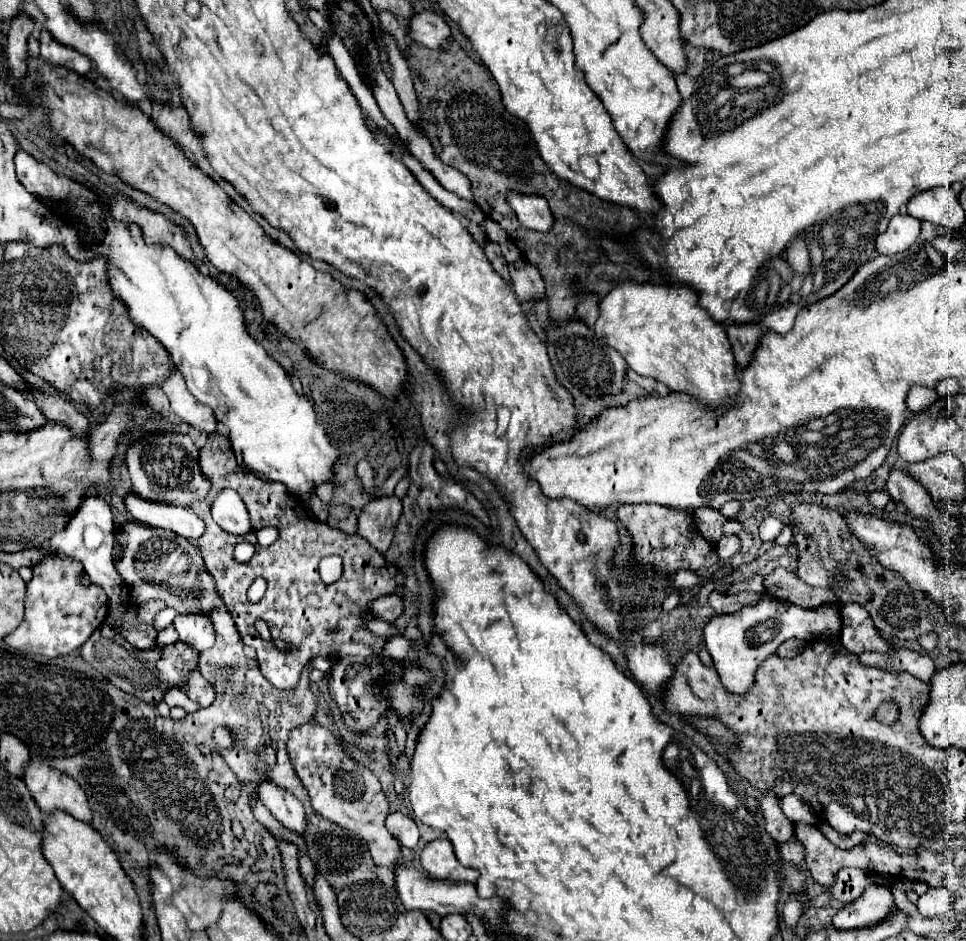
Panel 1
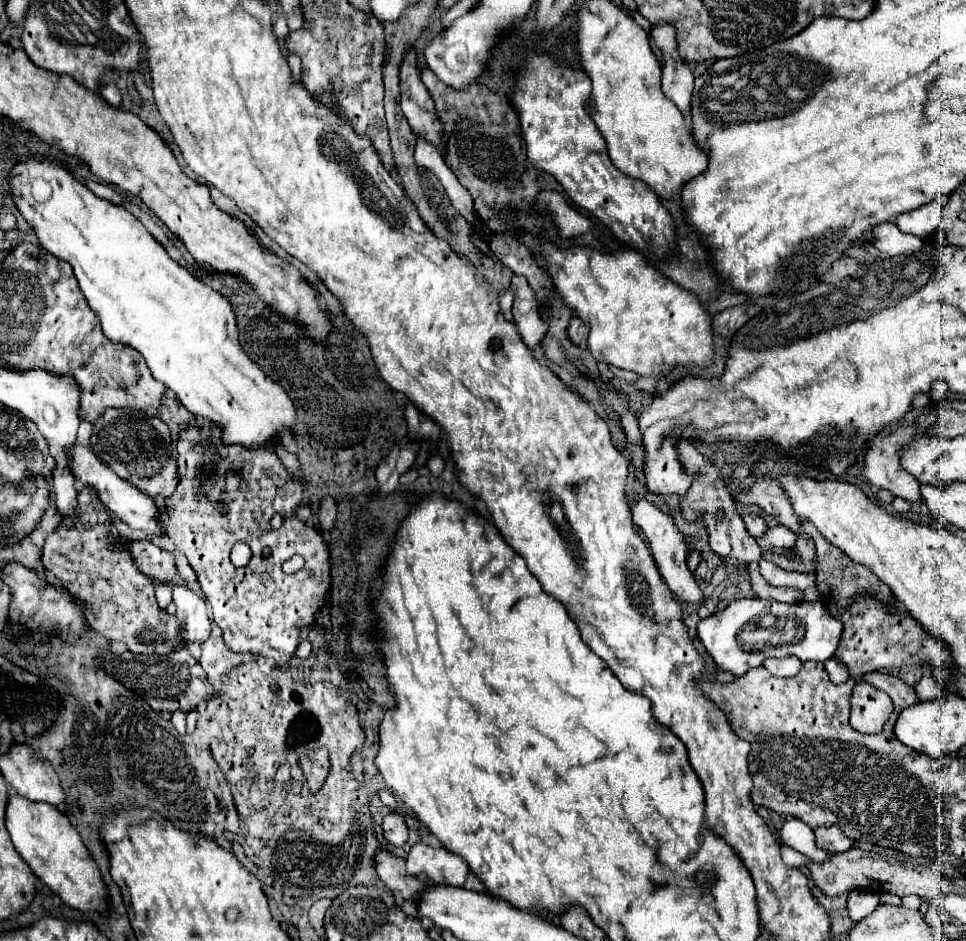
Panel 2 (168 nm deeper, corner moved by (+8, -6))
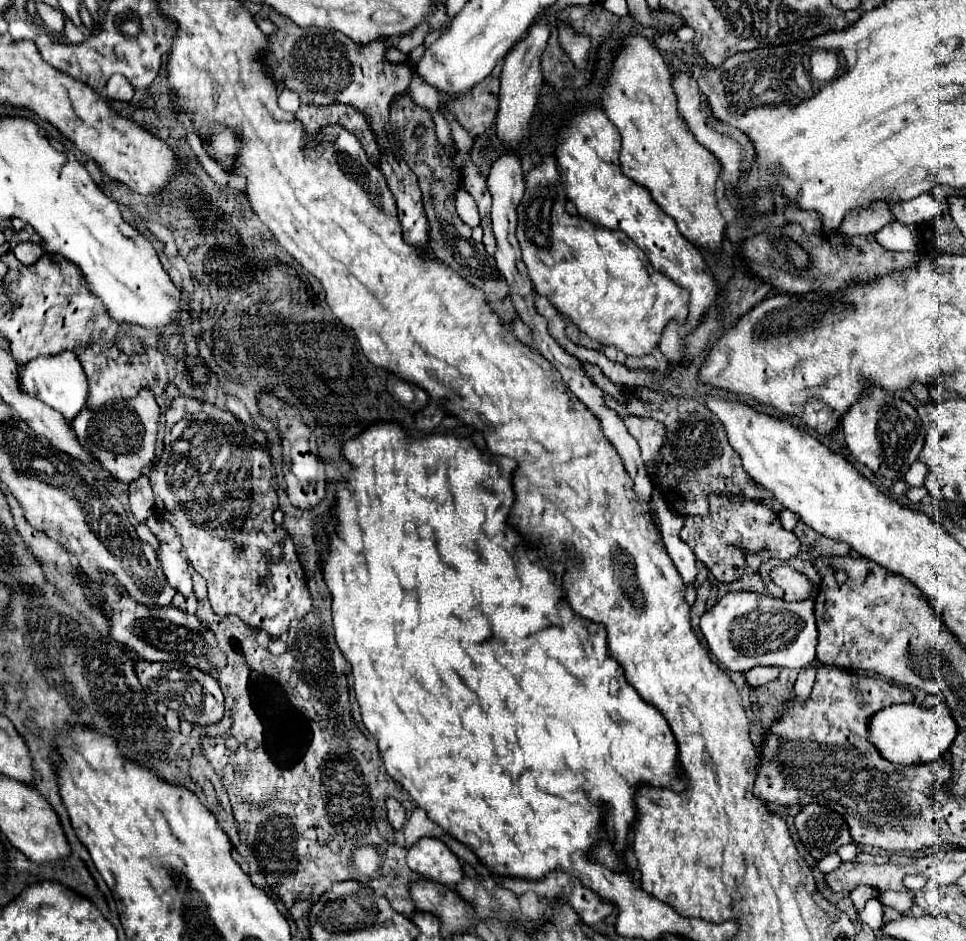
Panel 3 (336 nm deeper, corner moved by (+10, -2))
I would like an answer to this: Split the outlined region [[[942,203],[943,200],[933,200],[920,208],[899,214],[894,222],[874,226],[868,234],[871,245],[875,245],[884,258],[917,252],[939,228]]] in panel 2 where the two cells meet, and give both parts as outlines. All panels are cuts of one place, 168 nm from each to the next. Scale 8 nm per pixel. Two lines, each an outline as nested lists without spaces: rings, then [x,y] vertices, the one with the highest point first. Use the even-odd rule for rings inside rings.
[[[933,200],[920,208],[903,212],[894,219],[894,224],[901,232],[916,234],[924,240],[932,238],[942,220],[943,200]]]
[[[890,221],[870,229],[868,238],[884,258],[917,252],[925,241],[916,234],[901,232],[899,227]]]

